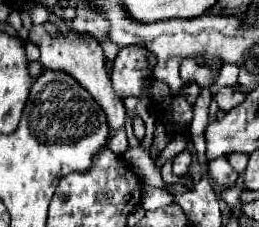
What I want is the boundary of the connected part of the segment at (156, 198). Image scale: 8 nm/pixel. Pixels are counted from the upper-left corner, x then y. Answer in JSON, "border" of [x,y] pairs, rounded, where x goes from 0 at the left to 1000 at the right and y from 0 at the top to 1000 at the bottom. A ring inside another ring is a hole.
{"border":[[[560,819],[552,828],[552,890],[544,890],[552,916],[568,916],[568,881],[575,881],[583,925],[606,925],[629,899],[668,899],[676,890],[676,872],[668,872],[668,855],[653,837],[598,828],[598,819]]]}

